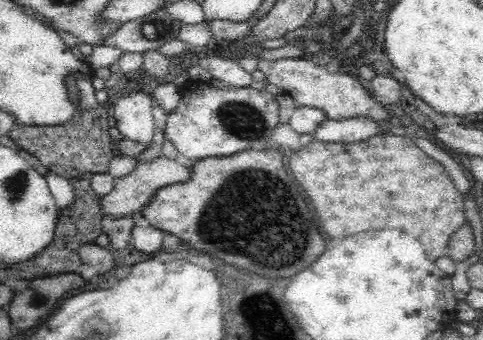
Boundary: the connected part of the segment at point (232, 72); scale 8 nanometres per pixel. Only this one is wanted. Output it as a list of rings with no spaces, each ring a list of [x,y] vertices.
[[[200,51],[197,64],[207,70],[212,78],[222,80],[230,87],[249,87],[252,82],[251,74],[246,72],[234,58],[209,56]]]

